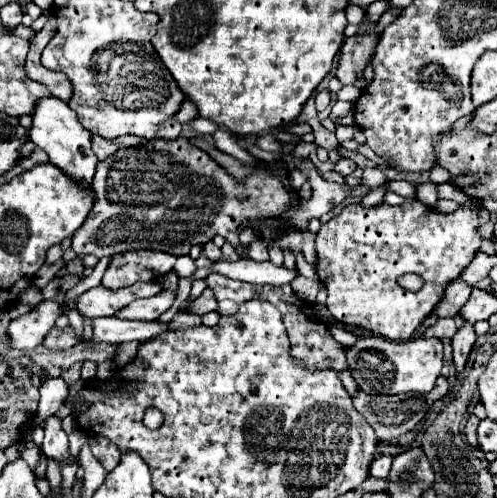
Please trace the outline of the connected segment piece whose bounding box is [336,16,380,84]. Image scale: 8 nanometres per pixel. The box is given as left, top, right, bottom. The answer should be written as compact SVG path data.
M364 16L360 32L344 40L344 46L340 50L340 62L336 68L336 78L344 84L354 84L366 68L368 58L374 54L380 40L380 36L376 34L376 24L378 22L370 22L368 16Z

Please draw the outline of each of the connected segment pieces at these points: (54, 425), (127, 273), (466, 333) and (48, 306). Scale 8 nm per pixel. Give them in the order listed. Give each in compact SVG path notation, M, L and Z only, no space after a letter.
M52 414L44 420L44 442L42 442L42 452L46 456L56 458L58 462L62 460L70 460L68 454L68 436L62 430L62 420Z
M134 250L112 258L102 276L104 288L126 288L136 282L160 280L176 264L176 256L158 250Z
M464 320L462 326L458 328L458 332L454 334L452 338L452 348L454 348L454 364L456 364L456 374L462 372L466 360L468 360L468 354L472 350L476 342L476 332L474 332L474 324Z
M42 300L28 314L10 322L10 338L18 350L32 350L40 346L42 338L52 330L60 316L56 300Z

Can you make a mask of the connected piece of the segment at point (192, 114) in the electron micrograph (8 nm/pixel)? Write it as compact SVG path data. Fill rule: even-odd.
M186 98L186 100L182 102L182 106L180 106L180 110L174 114L174 120L176 120L176 122L180 122L180 124L186 124L186 122L194 120L196 116L198 116L196 106Z

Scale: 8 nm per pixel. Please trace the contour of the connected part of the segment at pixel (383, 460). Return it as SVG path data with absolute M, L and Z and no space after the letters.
M382 454L374 460L374 466L370 466L370 474L376 476L376 478L382 478L382 476L386 478L388 472L390 472L390 466L392 466L392 456Z

